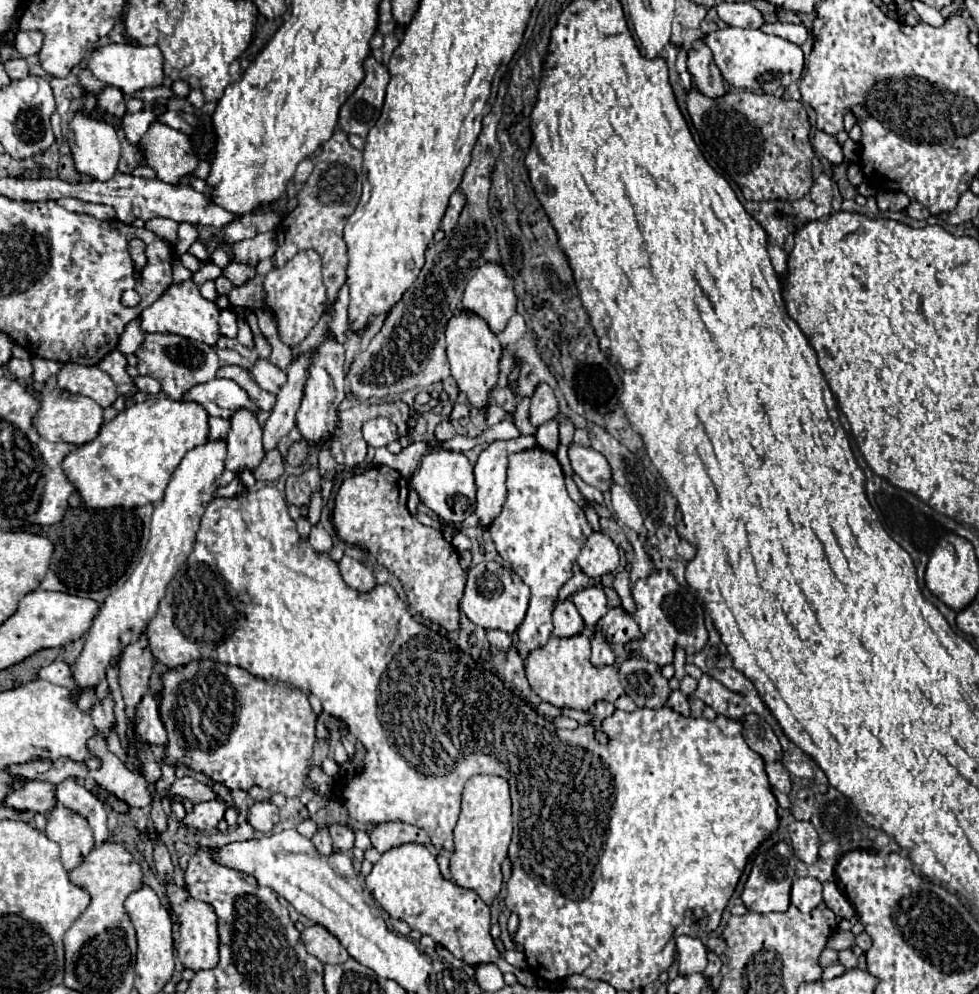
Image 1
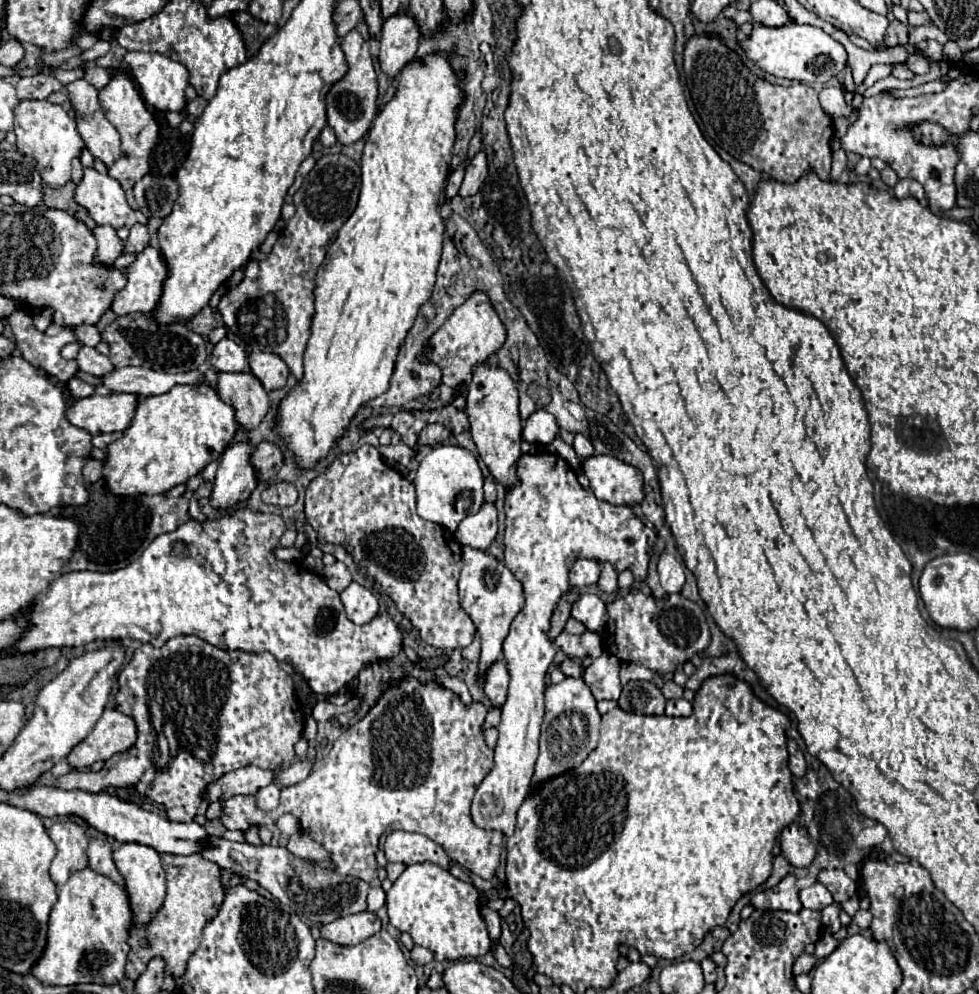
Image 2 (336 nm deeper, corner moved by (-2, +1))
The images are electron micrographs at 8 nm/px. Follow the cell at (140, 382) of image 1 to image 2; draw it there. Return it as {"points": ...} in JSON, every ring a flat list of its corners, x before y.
{"points":[[89,346,79,348,77,364,81,370,85,370,93,376,101,376,101,374,107,374,113,370,113,364,109,362,109,358,105,354,99,354,95,348,89,348]]}

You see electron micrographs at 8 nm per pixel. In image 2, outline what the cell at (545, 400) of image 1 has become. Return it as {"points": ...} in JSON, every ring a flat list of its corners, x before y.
{"points":[[535,410,523,428,523,438,531,444,543,444,547,446,549,442,553,442,559,434,559,426,555,422,555,416,545,412,545,410]]}

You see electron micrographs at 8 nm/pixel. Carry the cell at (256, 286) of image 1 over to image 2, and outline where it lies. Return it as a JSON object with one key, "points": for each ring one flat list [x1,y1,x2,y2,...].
{"points":[[271,352,249,354,249,368,261,380,261,384,267,392,283,388,287,382,287,376,289,376,287,364,277,354,271,354]]}

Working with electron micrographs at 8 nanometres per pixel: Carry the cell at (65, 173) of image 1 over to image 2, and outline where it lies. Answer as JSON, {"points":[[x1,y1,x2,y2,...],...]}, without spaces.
{"points":[[69,182,65,188,53,190,53,188,43,188,43,206,47,208,57,208,57,210,67,210,69,214,75,214,75,218,79,218,89,230,95,228,95,222,89,218,87,210,81,208,75,200,73,200,73,192,75,192,75,184]]}

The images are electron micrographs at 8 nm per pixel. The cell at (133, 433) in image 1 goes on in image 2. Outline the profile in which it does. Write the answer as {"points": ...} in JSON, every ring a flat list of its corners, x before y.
{"points":[[183,384,173,386,169,392,159,396,141,398,133,416,131,426,125,434,109,446,107,452,107,486,109,492,117,496,133,494,165,494,177,484,185,484,191,476,199,474,209,462,219,460,219,456,229,448,239,424,235,420,235,408,225,404,219,394,209,384]]}

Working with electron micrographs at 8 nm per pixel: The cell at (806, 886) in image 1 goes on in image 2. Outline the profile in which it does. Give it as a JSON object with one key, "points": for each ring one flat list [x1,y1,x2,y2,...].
{"points":[[815,882,809,888,803,888,799,896,801,896,803,908,809,908,809,910,823,910,825,906,833,904,831,892,821,882]]}

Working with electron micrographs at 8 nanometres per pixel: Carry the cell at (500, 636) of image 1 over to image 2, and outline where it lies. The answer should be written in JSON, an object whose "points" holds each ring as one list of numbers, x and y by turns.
{"points":[[499,660,489,668,487,678,485,678,485,686,483,686,485,694,489,696,489,700,495,708,501,708,503,702,507,700,507,686,509,686,507,664,505,664,505,660]]}

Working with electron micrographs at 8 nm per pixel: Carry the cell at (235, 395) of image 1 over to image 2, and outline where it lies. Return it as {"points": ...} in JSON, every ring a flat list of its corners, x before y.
{"points":[[125,366,99,376,99,380,111,392,155,396,155,394,169,392,175,384,199,384,203,382,203,376,197,370,187,374,167,374,167,372,155,372,143,366]]}

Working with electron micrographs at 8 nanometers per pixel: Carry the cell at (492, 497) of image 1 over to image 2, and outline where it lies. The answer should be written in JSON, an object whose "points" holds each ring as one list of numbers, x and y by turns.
{"points":[[485,502,477,514,467,516,455,532,461,544,477,550,487,550,489,544,495,540,495,534,497,534,497,510,495,504,489,502]]}

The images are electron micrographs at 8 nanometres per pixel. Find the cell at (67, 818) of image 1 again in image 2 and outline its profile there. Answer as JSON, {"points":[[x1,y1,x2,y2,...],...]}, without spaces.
{"points":[[71,820,53,824,49,828,49,836,57,848,57,856,51,862,49,874,57,886,63,886,71,874,87,868,89,838,85,830]]}

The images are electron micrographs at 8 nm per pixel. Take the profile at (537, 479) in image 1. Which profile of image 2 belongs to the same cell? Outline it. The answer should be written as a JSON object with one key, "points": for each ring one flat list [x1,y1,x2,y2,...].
{"points":[[523,454,517,468,521,484,509,488,505,498,505,566,515,574,525,590,525,606,515,616,503,654,511,674,507,702,501,708,495,766,479,784,473,800,473,822,487,830,513,834,515,816,523,804,539,754,539,726,545,706,545,674,555,658,555,646,547,640,549,620,559,598,569,590,569,570,573,560,589,558,611,562,617,572,631,570,637,582,647,578,647,566,655,542,655,532,647,528,629,506,613,506,585,490,569,464,557,454]]}

